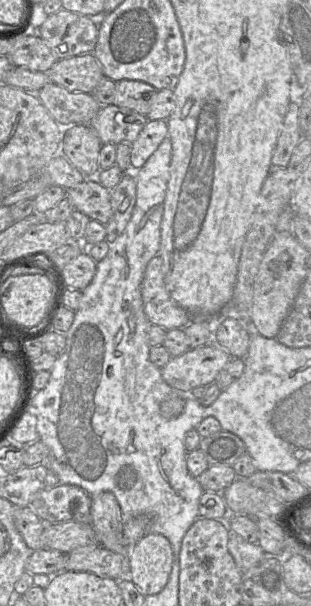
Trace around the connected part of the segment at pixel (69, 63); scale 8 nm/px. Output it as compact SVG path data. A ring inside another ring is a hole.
M93 53L58 60L46 73L52 83L84 93L92 93L105 78L102 65Z

